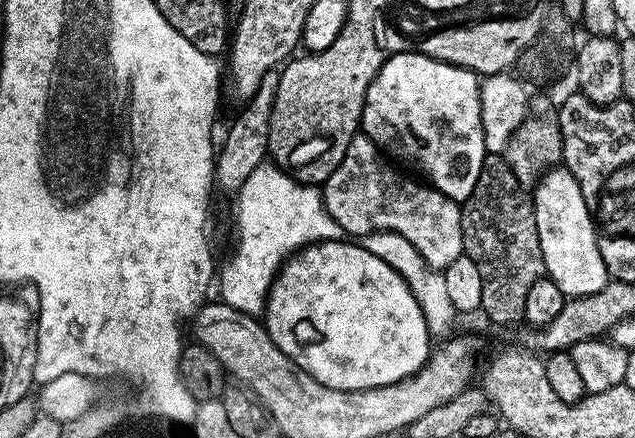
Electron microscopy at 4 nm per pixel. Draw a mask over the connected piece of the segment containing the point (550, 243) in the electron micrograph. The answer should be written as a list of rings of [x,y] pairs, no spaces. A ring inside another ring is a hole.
[[[565,166],[552,167],[533,188],[532,198],[545,274],[556,281],[567,297],[600,293],[608,282],[606,266],[596,241],[594,216],[584,201],[584,193],[580,193],[576,177]]]

